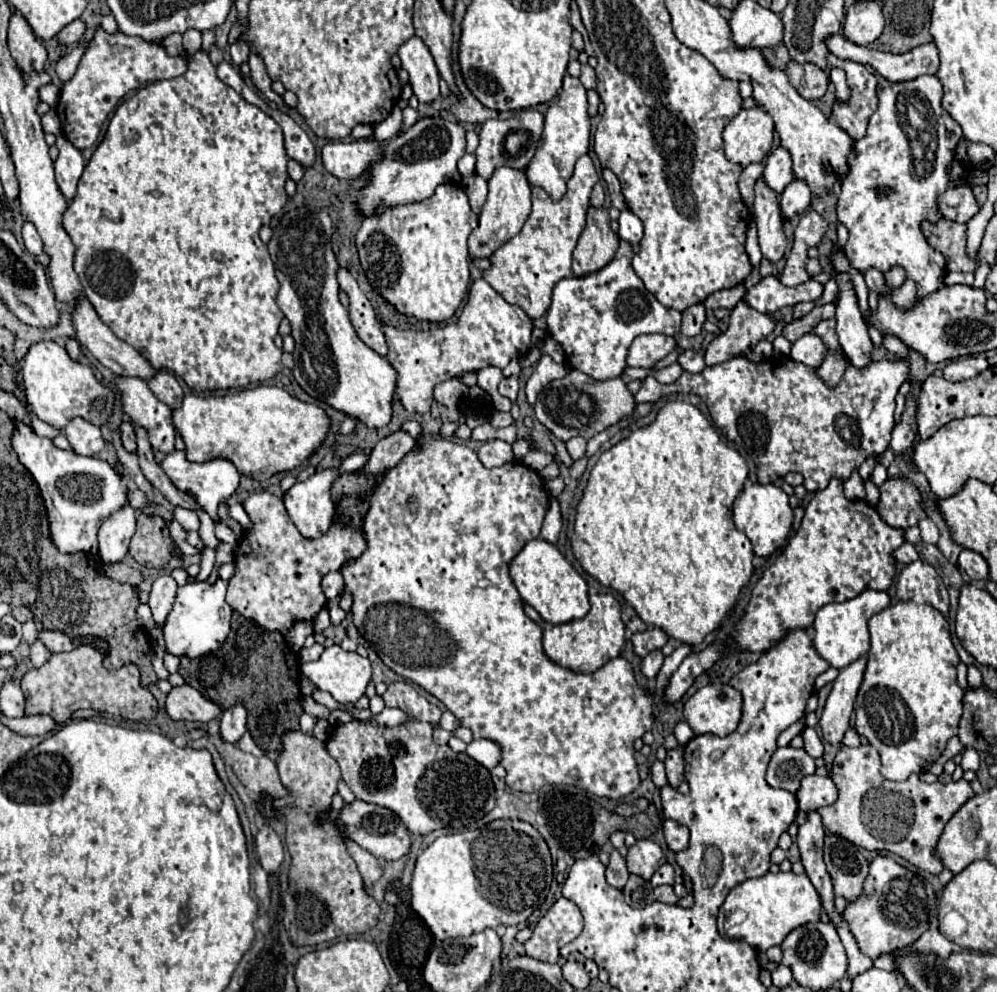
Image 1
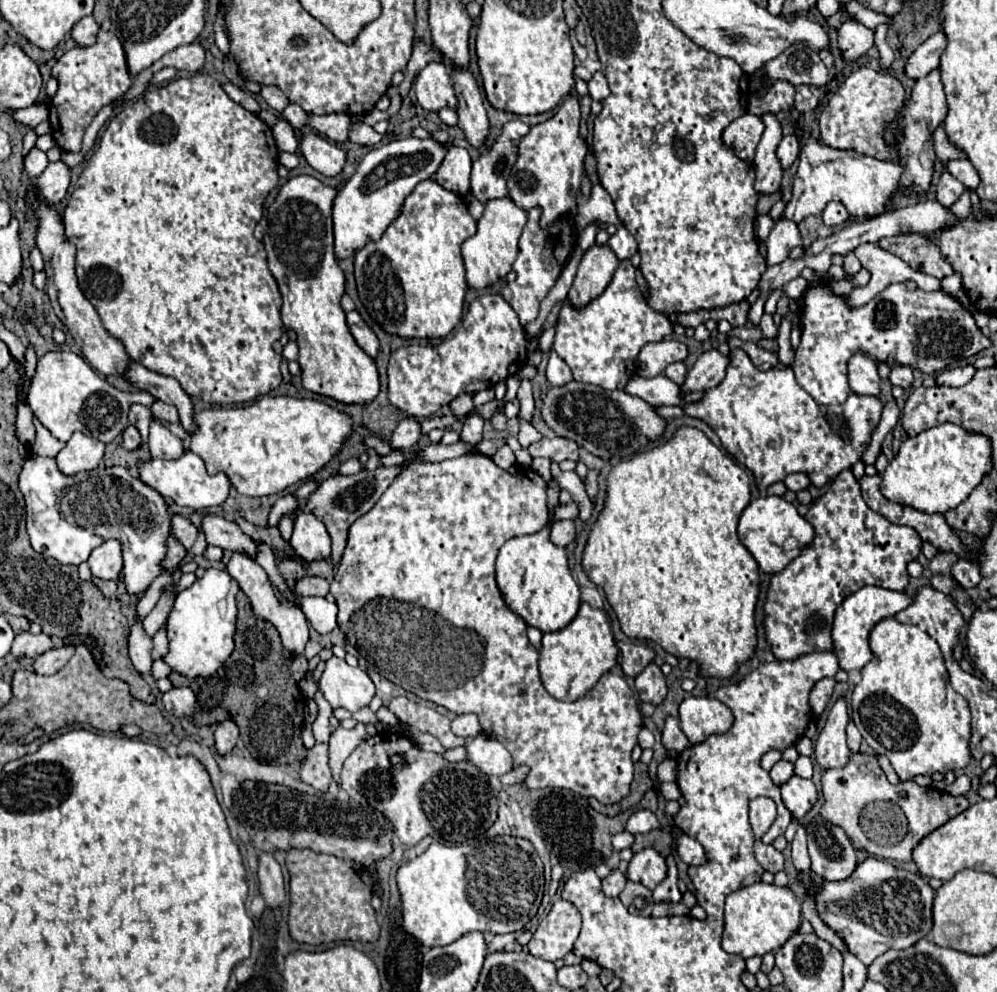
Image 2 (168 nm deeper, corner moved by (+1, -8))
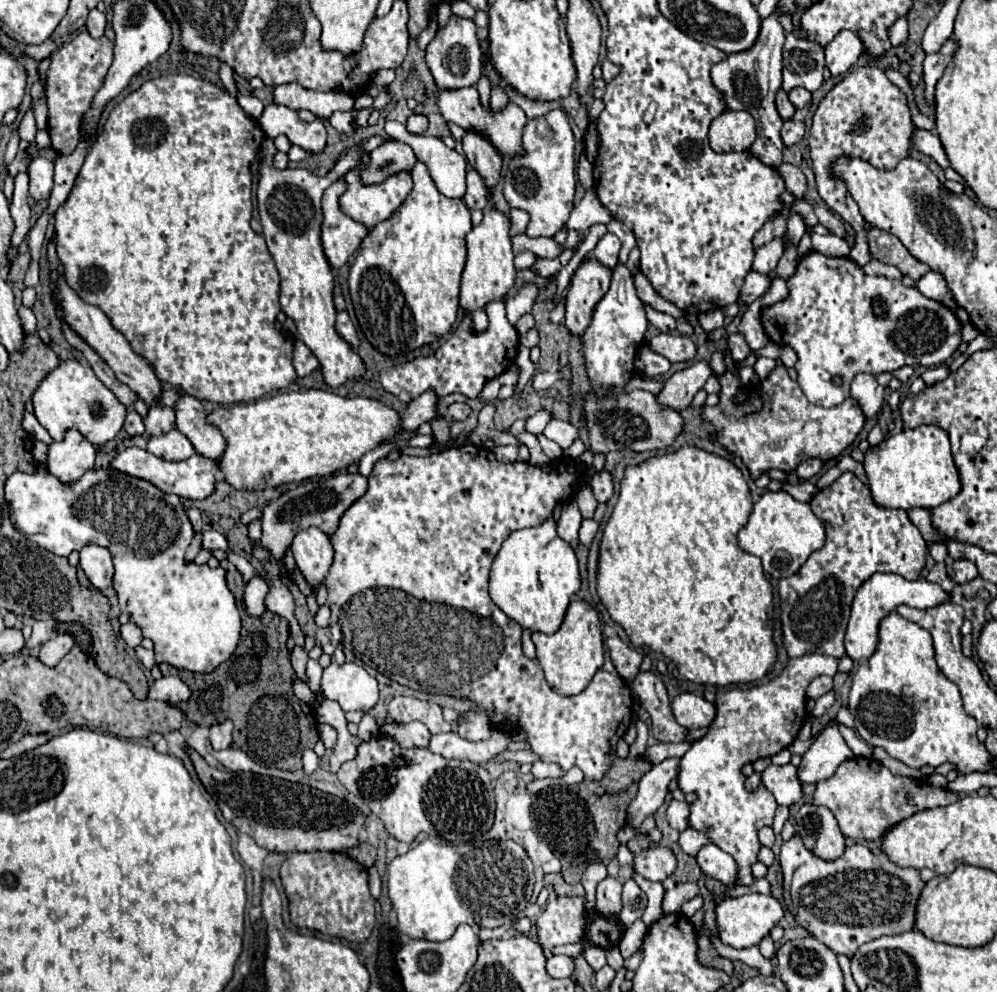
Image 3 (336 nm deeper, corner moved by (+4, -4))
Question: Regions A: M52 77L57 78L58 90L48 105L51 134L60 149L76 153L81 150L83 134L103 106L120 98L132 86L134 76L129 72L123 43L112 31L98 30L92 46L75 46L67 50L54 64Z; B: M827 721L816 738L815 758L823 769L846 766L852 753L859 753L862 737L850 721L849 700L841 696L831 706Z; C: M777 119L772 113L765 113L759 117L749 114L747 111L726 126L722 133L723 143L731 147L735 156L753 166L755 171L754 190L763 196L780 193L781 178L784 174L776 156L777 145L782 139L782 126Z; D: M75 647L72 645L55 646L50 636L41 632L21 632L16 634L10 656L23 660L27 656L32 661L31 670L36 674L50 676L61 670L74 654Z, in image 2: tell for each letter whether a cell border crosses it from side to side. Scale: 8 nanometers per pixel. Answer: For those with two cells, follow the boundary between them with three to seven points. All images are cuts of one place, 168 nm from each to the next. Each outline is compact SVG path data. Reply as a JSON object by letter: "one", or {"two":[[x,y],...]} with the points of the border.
{"A":"one","B":{"two":[[850,721],[845,728],[845,738],[846,745],[852,752]]},"C":{"two":[[759,117],[762,119],[765,127],[756,145],[752,165]]},"D":{"two":[[58,647],[50,648],[31,660]]}}

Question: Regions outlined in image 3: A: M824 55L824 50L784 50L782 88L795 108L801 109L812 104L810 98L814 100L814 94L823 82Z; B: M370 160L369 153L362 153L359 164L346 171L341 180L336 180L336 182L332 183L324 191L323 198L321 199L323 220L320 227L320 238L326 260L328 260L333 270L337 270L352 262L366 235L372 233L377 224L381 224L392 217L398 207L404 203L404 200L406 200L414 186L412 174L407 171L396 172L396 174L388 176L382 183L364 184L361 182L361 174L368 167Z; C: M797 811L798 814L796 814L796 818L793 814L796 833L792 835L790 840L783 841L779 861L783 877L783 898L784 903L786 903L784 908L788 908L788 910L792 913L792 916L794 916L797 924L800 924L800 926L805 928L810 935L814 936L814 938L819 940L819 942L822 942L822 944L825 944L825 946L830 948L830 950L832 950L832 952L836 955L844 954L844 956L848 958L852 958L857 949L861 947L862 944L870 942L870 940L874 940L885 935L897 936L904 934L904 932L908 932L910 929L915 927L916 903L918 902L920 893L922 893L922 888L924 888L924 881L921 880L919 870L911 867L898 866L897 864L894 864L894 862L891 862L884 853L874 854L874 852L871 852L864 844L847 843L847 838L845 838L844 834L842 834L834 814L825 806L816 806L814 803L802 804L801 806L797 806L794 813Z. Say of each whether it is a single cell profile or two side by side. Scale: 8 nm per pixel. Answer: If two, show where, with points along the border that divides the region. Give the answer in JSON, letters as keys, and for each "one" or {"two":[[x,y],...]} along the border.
{"A":{"two":[[787,93],[794,87],[801,86],[813,94]]},"B":{"two":[[341,178],[345,184],[345,189],[337,198],[340,210],[359,222],[368,233]]},"C":{"two":[[796,833],[815,855],[824,859],[834,859],[839,856],[847,843]]}}

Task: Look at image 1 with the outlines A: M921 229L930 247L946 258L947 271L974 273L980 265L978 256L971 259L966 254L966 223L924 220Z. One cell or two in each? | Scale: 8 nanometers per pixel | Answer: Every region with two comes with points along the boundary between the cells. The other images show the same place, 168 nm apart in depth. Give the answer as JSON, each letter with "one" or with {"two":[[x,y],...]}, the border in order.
{"A":"one"}

